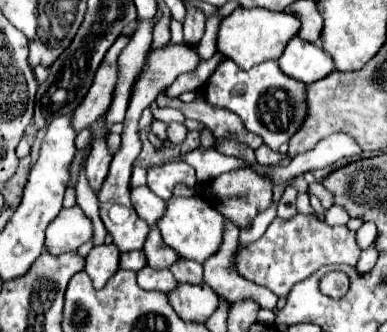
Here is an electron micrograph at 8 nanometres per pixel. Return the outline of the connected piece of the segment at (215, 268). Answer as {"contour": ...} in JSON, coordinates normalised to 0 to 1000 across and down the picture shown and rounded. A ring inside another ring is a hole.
{"contour":[[[584,663],[568,753],[527,789],[527,807],[532,807],[527,837],[553,867],[558,886],[579,886],[589,904],[610,910],[610,904],[630,904],[630,898],[656,898],[672,916],[672,928],[708,934],[718,892],[703,873],[667,861],[656,849],[641,849],[615,819],[594,819],[599,813],[599,759],[610,753],[610,729],[615,729],[615,687]]]}

